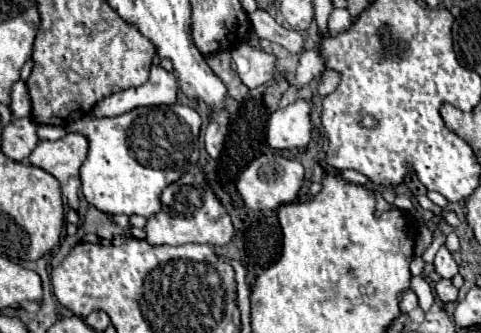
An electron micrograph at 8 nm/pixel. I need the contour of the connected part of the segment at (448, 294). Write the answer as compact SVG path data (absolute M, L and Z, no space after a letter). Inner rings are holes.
M440 279L440 281L436 283L436 295L440 297L440 301L444 301L444 303L452 303L452 301L458 299L458 289L452 285L452 281L448 281L448 279Z

